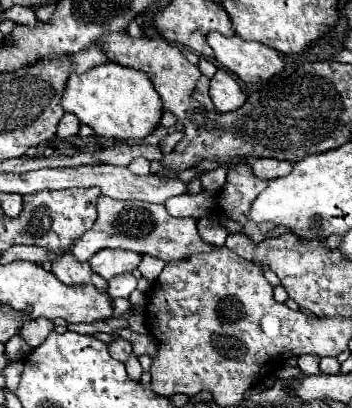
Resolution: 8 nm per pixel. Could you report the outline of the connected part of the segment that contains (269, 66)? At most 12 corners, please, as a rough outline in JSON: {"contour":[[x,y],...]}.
{"contour":[[208,34],[214,58],[242,82],[284,70],[280,52],[240,36]]}

